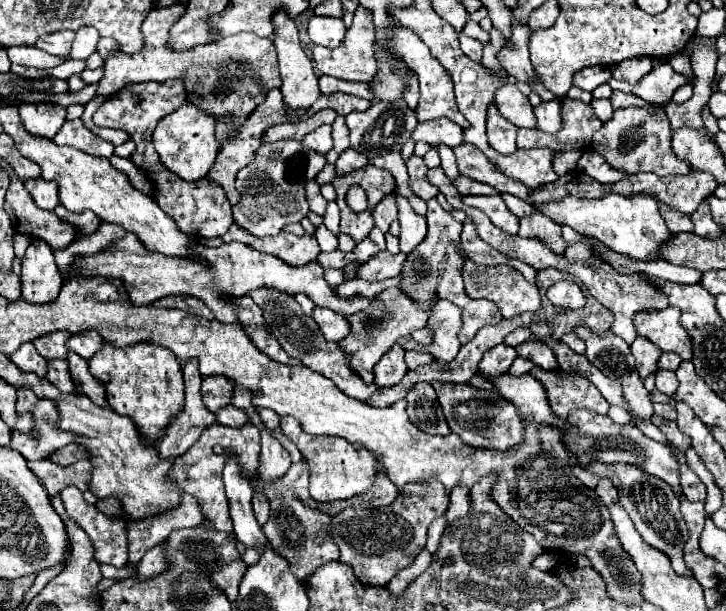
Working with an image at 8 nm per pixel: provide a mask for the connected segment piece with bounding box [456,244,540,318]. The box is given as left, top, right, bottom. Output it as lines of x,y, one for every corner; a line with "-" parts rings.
460,244
456,246
456,250
460,252
460,256
462,256
464,264
466,264
464,266
464,288
466,288
466,294
470,298
474,298
474,300
486,298
486,300
496,302
500,306
504,318
512,318
512,316
516,316
520,312
526,312
526,310
536,312
540,308
540,292
538,292
538,286
532,284
532,282
526,282
524,276
518,270
514,270
514,268
510,268
506,264
500,264
500,266
494,266
494,268
488,268
486,270
486,268
474,266
468,260
468,256
464,254
464,250
460,248

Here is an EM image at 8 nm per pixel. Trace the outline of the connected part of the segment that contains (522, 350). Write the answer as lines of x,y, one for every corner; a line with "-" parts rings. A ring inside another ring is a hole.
528,340
528,342
522,342
520,346
516,346
518,354
524,356
524,358
532,358
532,362
544,370
554,370
558,368
558,362
556,362
556,356
552,354
552,350
548,348
548,344
540,342
540,340

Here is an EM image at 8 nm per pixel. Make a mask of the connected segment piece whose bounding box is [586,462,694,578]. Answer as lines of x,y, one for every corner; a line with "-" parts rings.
590,462
586,466
590,472
596,472
602,478
610,478
614,482
614,486
618,488
618,496
620,496
620,504
622,508
628,512
630,520
634,522
638,534
644,538
644,542
648,542
650,546
662,550
670,562
676,574
680,576
694,576
694,572
686,566
684,558
682,558
682,548
688,542
688,526
680,514
680,502
678,498
672,494
672,488
666,482
660,482
660,478
650,476
650,474
642,474
640,470
636,470
630,464
604,464
604,462

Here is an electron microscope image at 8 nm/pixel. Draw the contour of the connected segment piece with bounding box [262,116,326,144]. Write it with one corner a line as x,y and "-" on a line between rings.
304,118
304,120
298,120
298,122
286,122
286,124
278,124
278,126
272,126
264,132
262,136
262,144
270,144
270,142
276,142
276,140
282,140
282,138
298,138
302,140
310,130
314,130
316,126
320,124
326,124
322,122
326,118

